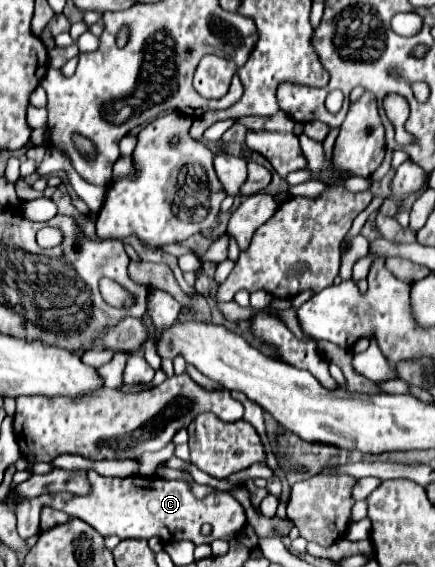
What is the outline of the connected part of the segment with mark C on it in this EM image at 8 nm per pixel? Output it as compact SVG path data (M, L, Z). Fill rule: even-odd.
M89 470L91 492L77 496L71 492L43 494L35 500L19 500L17 508L17 534L21 538L31 538L39 532L39 516L45 506L53 510L63 510L71 518L79 518L93 526L101 536L117 534L119 538L145 538L159 536L163 542L171 540L191 540L193 544L211 544L215 538L235 538L245 526L245 510L231 496L213 492L205 498L195 498L191 484L185 480L161 480L157 476L127 476L127 478L105 478ZM211 524L211 534L201 534L201 526Z

